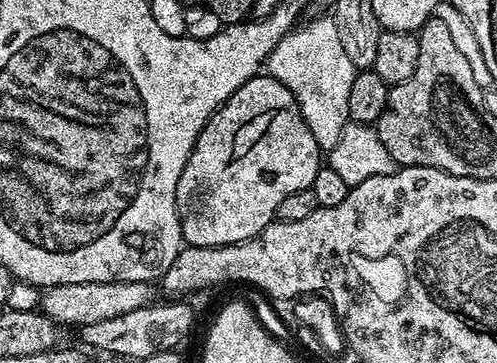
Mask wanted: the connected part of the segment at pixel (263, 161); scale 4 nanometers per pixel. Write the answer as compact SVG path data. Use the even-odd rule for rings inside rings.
M267 73L255 75L212 114L202 129L182 177L178 177L176 208L184 242L189 247L234 245L262 233L276 219L278 205L290 193L307 191L322 166L322 152L294 101L294 93Z

